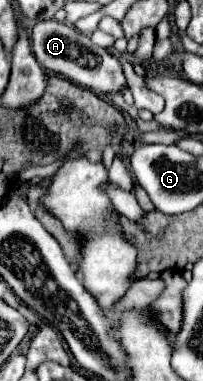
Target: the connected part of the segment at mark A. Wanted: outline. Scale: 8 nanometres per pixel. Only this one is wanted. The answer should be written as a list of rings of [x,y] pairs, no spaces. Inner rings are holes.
[[[55,20],[37,22],[33,26],[31,40],[33,40],[33,54],[43,68],[69,78],[79,86],[93,90],[97,96],[105,98],[107,92],[121,92],[123,88],[127,88],[121,62],[113,54],[109,54],[105,48],[91,44],[89,36],[77,32],[73,26],[67,26]]]

